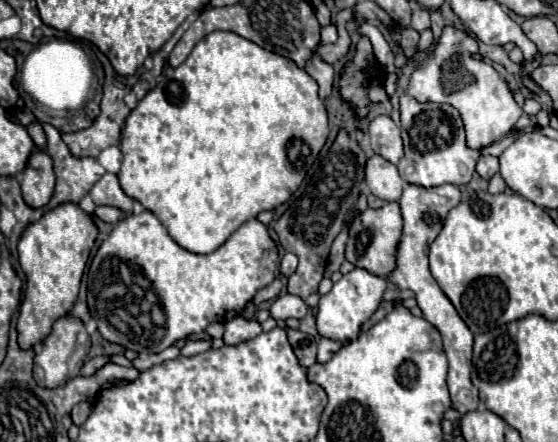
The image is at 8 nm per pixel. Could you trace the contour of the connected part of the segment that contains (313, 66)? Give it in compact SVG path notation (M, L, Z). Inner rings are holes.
M316 54L308 60L308 64L306 64L306 72L318 82L318 86L320 86L320 98L324 100L324 98L328 98L330 96L330 92L332 92L332 82L334 82L334 68L330 66L330 64L326 64L326 62L322 62Z

